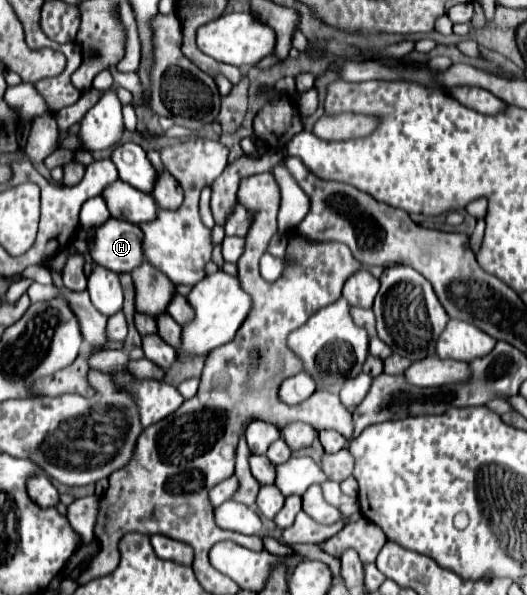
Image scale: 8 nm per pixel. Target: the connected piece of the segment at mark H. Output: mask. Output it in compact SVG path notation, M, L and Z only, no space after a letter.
M109 219L99 225L93 233L93 245L87 243L83 231L73 239L73 245L81 253L91 253L95 263L115 273L131 273L145 263L143 255L143 231L139 225L127 223L123 219Z

